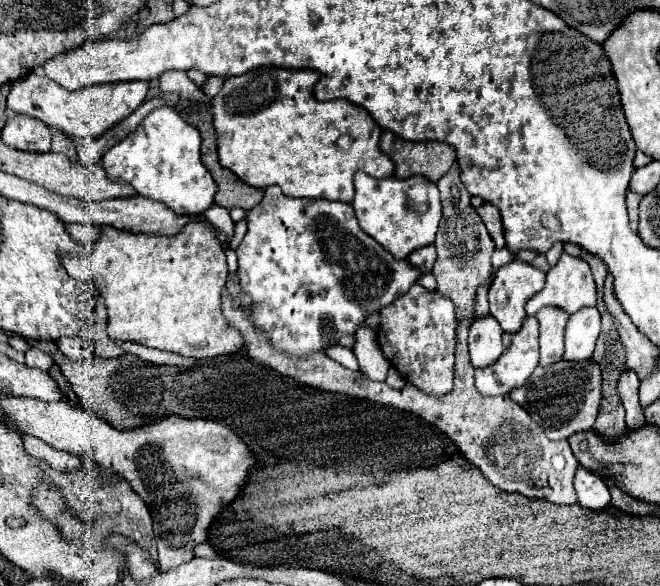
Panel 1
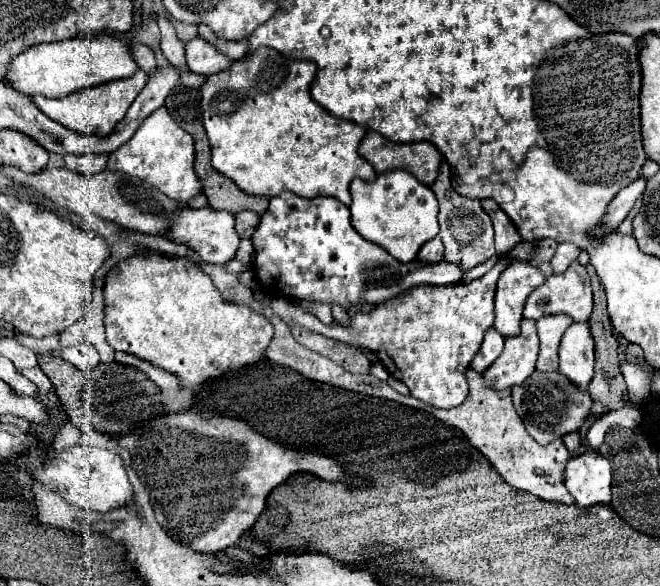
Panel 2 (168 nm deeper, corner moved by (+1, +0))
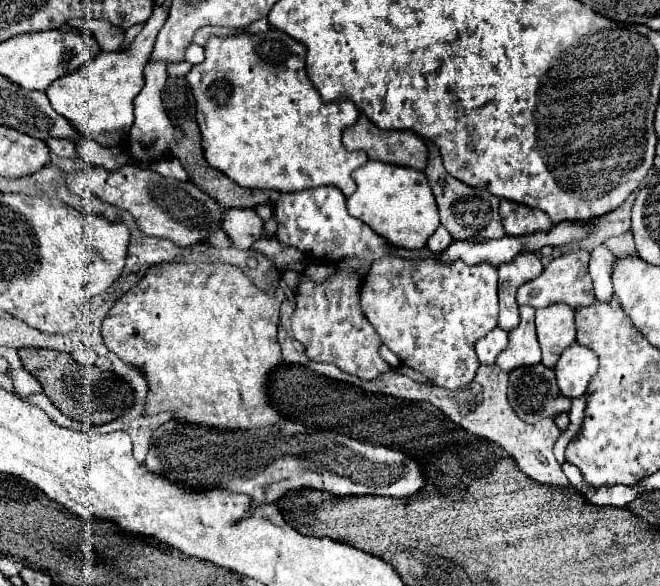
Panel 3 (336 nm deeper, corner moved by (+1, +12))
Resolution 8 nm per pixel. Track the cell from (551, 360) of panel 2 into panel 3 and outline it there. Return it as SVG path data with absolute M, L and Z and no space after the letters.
M552 304L536 310L536 332L542 348L542 364L552 368L562 350L576 342L574 310L568 304Z

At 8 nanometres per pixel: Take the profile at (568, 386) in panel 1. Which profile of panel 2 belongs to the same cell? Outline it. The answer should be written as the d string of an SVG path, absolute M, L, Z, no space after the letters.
M538 370L522 386L512 388L512 402L528 434L542 446L554 442L556 438L564 438L570 432L576 432L592 408L588 392L582 392L566 376L562 376L560 372L538 372Z

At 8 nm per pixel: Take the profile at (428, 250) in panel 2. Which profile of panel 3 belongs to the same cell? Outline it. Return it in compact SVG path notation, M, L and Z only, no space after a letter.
M440 226L440 228L428 238L428 248L430 248L432 252L442 252L442 250L446 250L450 244L452 244L452 236L450 236L450 232L448 232L444 226Z

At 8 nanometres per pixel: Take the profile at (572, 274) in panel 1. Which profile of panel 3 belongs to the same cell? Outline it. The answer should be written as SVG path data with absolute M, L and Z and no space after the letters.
M574 250L574 252L566 252L558 258L552 258L550 264L544 268L544 272L530 280L528 284L522 284L518 288L516 300L520 306L528 304L532 308L544 308L544 306L552 306L552 304L568 304L572 308L576 308L578 304L592 304L592 300L596 298L592 292L592 280L588 274L588 260L590 260L590 252L588 250Z

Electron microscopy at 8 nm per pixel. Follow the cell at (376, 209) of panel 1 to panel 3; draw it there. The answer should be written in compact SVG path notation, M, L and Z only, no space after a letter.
M368 160L364 166L354 170L352 176L358 188L348 198L348 212L354 218L362 220L392 246L406 250L420 250L426 246L426 240L440 226L440 216L432 188L428 186L424 172Z

